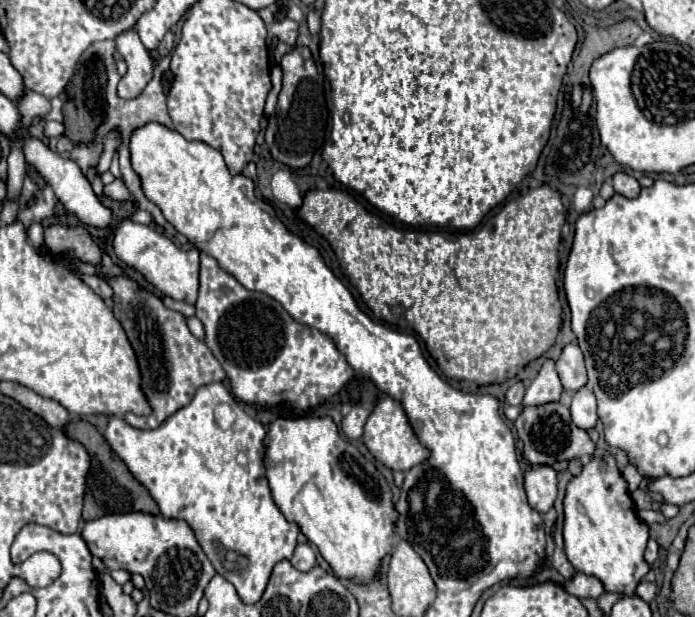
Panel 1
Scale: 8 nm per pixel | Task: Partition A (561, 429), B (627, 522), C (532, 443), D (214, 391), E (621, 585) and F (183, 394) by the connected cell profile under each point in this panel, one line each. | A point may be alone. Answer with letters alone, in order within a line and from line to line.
A C
B E
D
F

